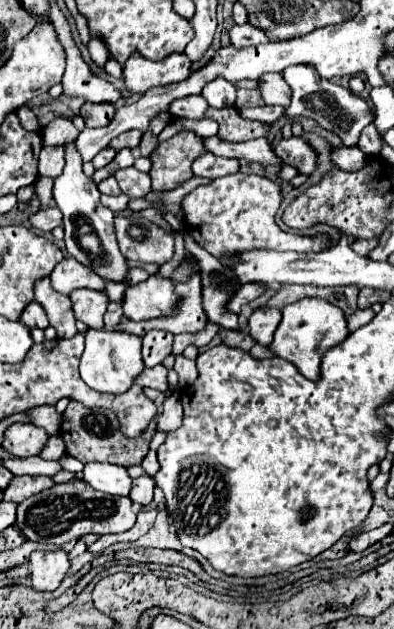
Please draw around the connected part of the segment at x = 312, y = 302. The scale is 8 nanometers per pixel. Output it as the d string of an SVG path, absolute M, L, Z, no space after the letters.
M301 299L301 301L295 301L283 309L283 319L273 335L269 349L275 355L291 361L303 377L317 379L323 353L329 347L345 341L347 335L349 335L347 321L339 307L333 307L331 303L327 303L323 299Z

